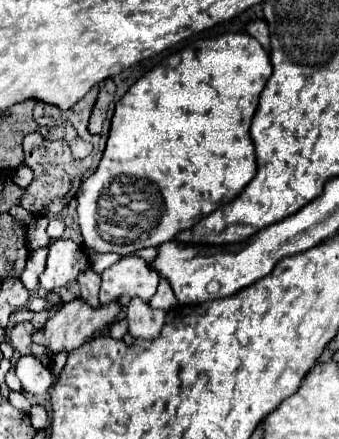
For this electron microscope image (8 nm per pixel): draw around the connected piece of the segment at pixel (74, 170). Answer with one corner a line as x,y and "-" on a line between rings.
32,133
24,137
24,163
34,171
32,183
24,189
24,195
20,197
20,205
30,211
32,215
58,215
68,201
72,201
78,193
78,187
82,183
84,173
92,165
92,157
86,157
82,161
72,159
68,145
52,145
42,139
42,135

